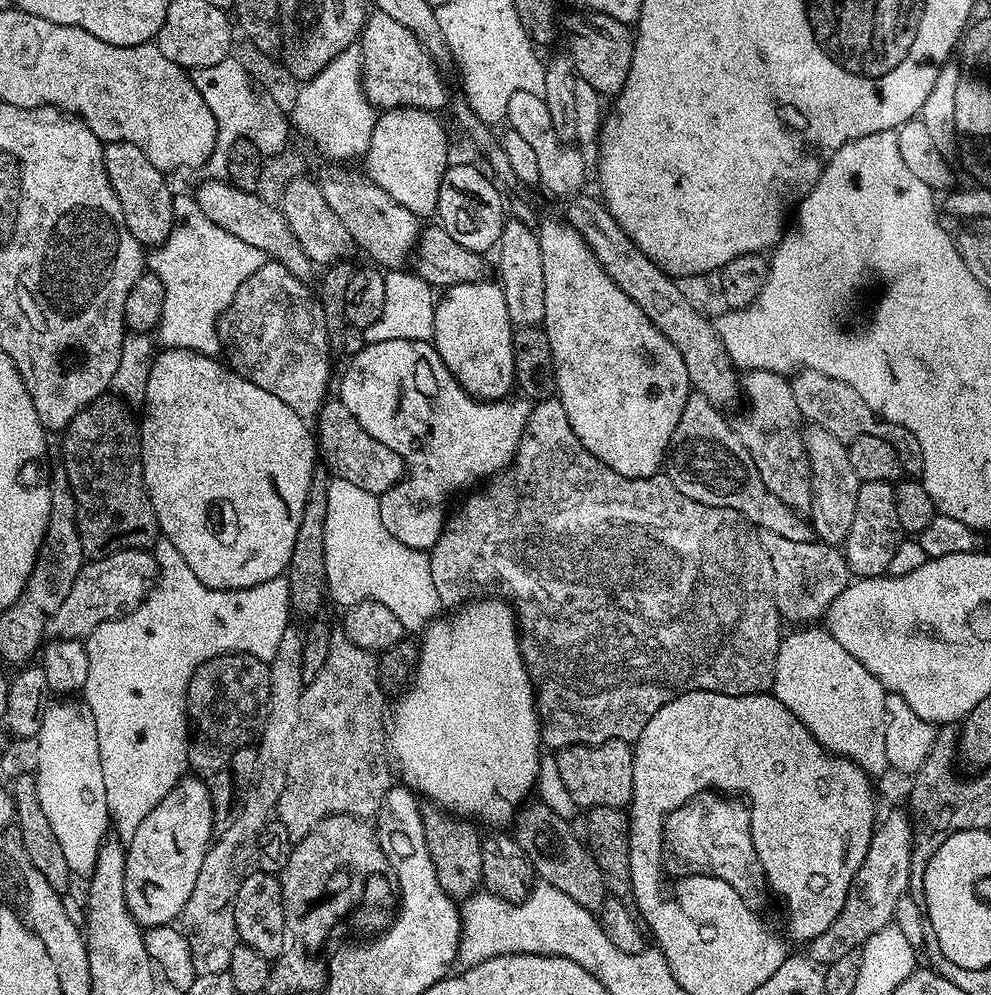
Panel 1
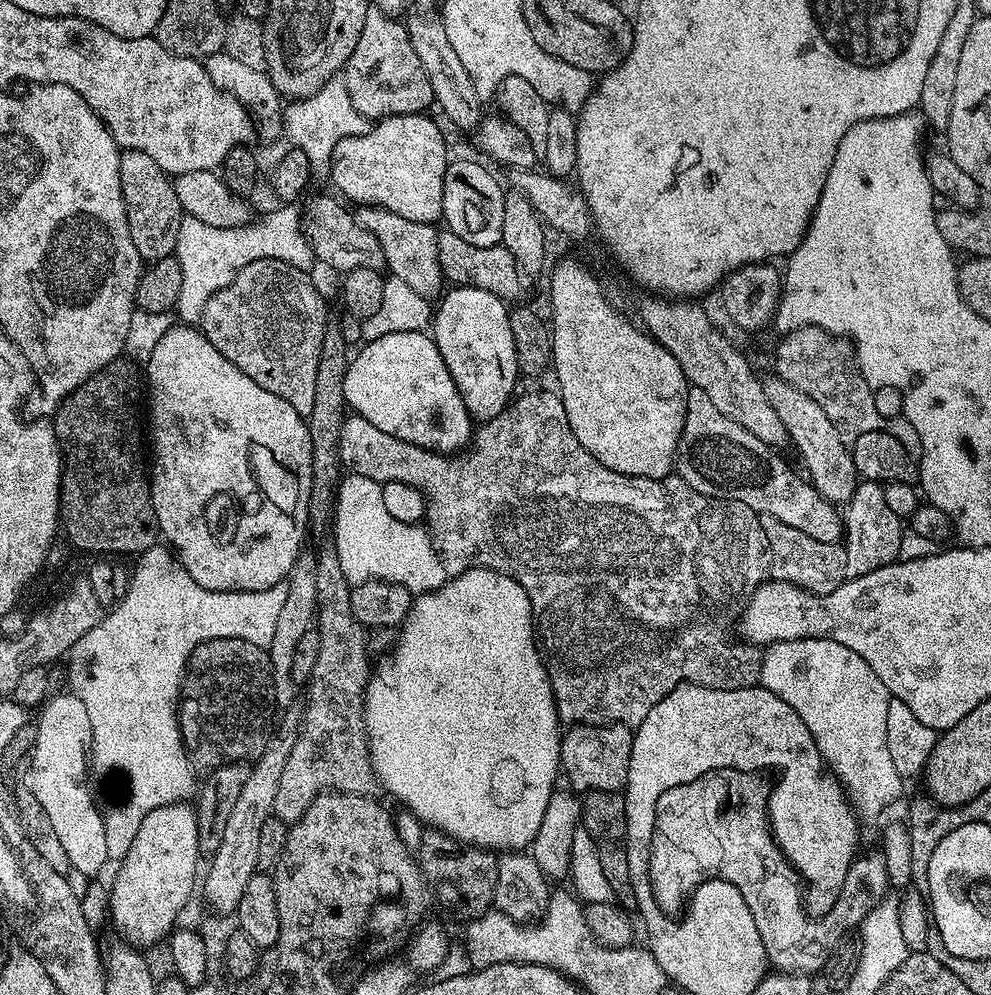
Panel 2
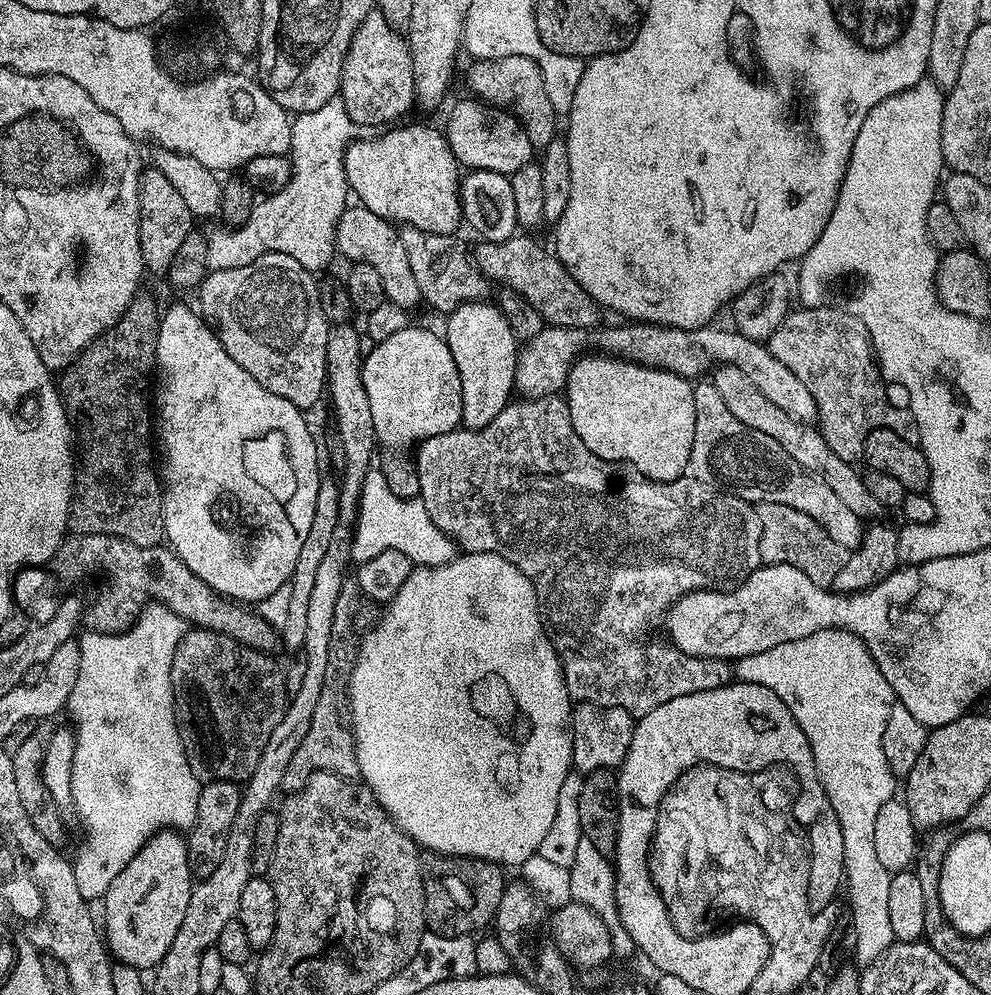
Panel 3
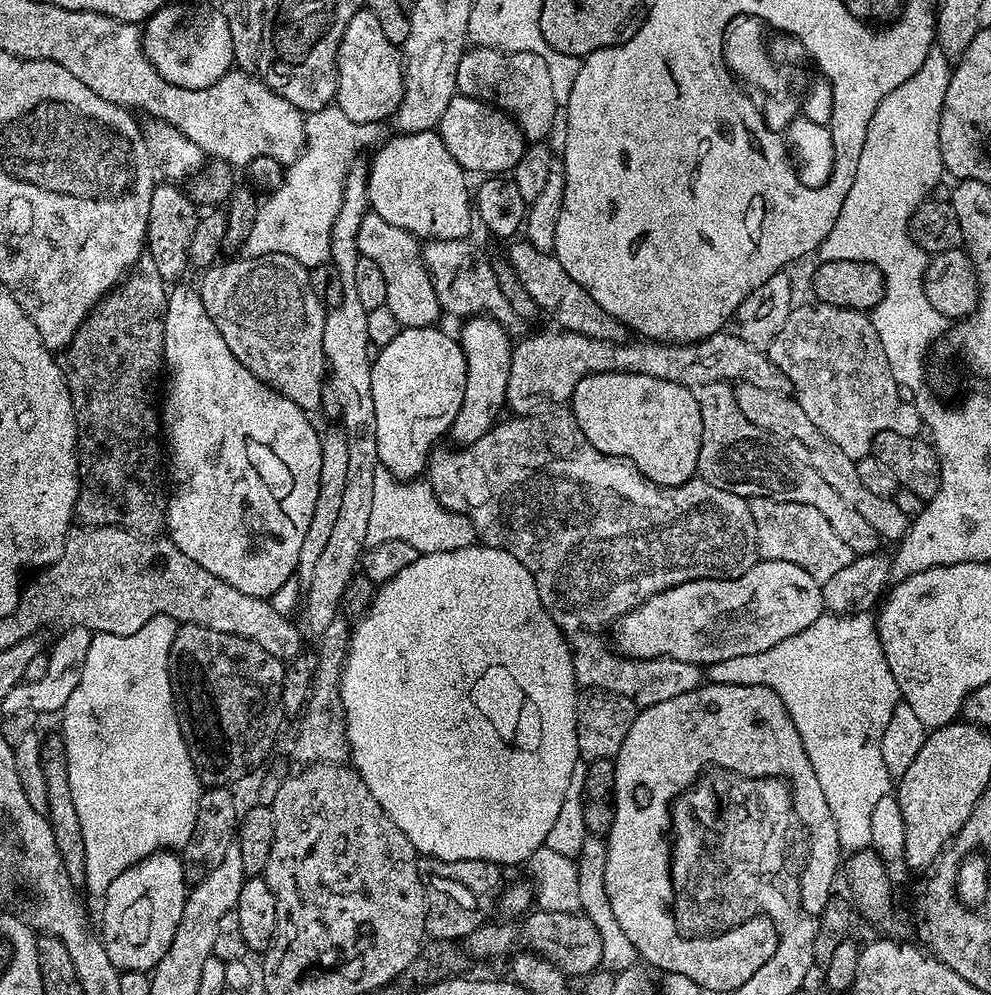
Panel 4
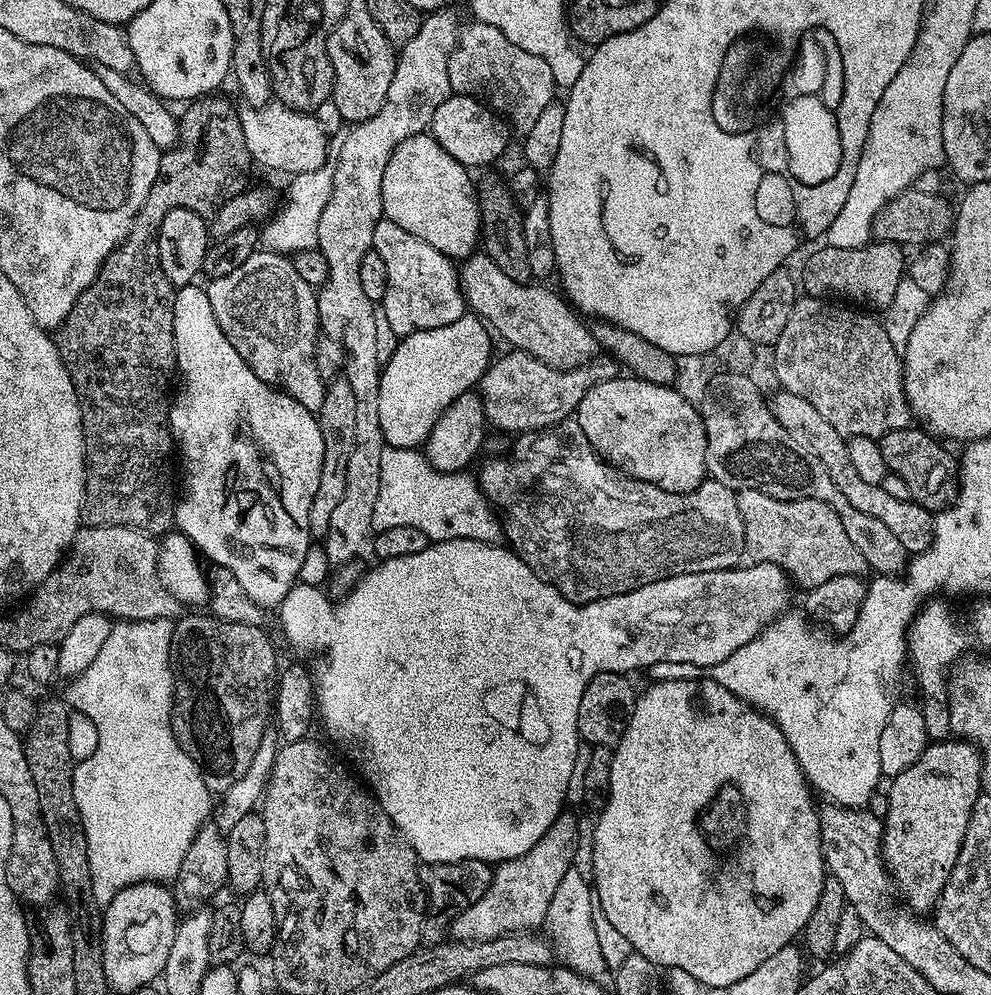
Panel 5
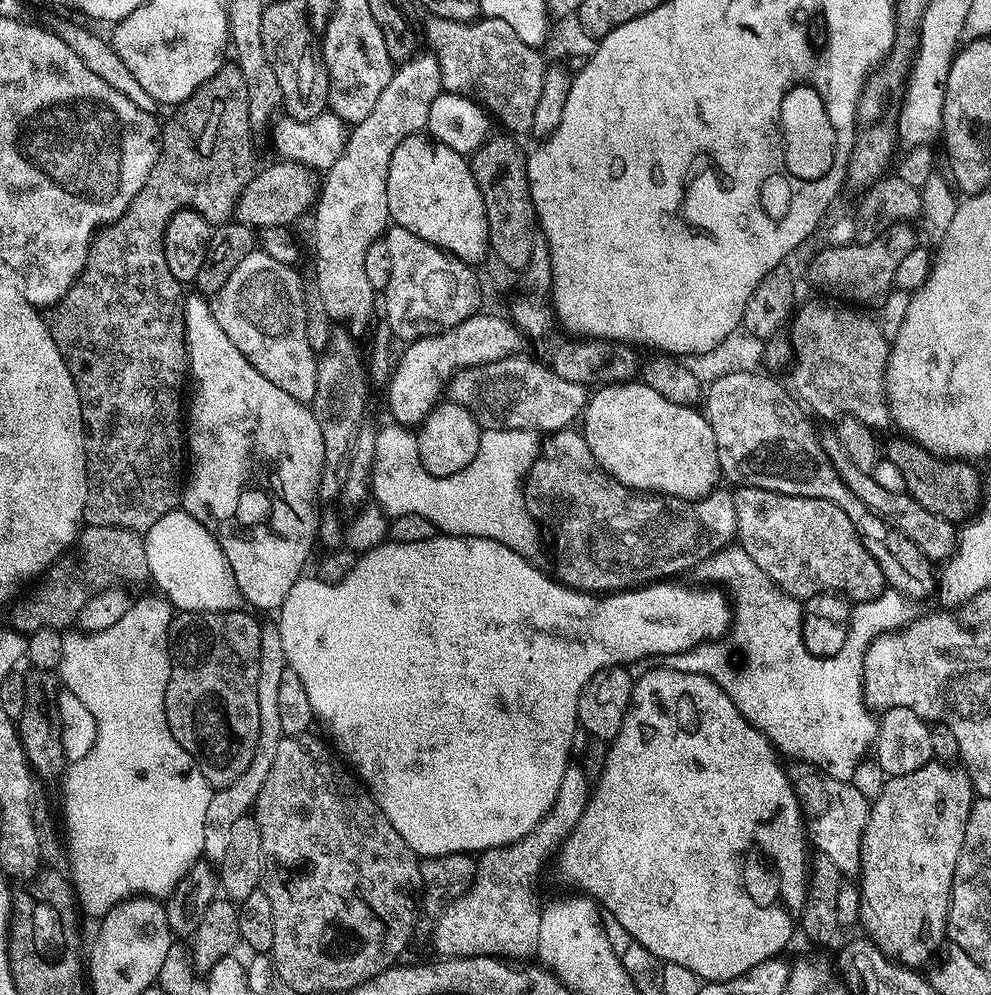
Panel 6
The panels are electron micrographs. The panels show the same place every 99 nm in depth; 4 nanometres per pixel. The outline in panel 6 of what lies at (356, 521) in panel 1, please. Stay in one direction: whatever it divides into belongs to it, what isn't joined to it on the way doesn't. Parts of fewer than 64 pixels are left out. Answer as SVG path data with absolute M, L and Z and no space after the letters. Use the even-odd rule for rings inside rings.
M388 422L384 429L376 432L374 442L374 462L370 477L370 496L389 517L402 514L422 514L422 518L430 518L441 533L450 536L473 536L474 538L490 538L510 546L518 554L532 558L536 552L535 520L524 502L524 482L528 479L528 471L538 455L542 444L541 433L535 430L483 430L478 442L478 454L474 454L474 462L466 466L466 470L458 470L458 474L449 476L432 476L420 465L418 442L403 424Z

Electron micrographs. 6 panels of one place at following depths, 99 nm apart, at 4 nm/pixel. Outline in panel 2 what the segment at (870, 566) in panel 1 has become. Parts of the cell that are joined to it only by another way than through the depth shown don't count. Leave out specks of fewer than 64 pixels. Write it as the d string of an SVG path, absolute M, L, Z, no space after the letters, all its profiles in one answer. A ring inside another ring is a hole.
M875 480L857 483L854 494L848 499L846 511L842 516L846 525L846 539L842 547L846 554L848 576L870 574L870 570L878 570L887 564L897 563L906 528L905 525L904 528L900 525L903 524L902 517L894 514L890 506L886 506L884 484Z

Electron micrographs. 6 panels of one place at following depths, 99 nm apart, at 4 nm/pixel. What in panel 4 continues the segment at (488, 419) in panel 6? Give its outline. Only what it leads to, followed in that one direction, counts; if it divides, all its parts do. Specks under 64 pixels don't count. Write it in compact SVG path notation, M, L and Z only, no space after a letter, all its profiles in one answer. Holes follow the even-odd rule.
M724 330L715 332L708 340L698 340L694 344L657 342L643 338L615 344L609 340L586 338L577 332L556 332L532 336L513 347L503 401L512 416L535 416L537 412L567 405L582 378L607 372L646 374L659 380L685 384L693 390L719 380L755 384L759 388L773 390L783 389L786 384L784 377L761 349L748 345L738 334L727 336Z

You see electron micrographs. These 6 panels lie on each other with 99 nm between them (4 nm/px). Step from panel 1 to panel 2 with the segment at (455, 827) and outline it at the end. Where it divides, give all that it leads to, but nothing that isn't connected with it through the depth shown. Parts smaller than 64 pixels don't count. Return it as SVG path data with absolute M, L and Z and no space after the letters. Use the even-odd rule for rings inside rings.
M428 826L423 830L425 832L420 836L418 867L431 895L433 892L456 916L475 918L488 912L493 907L497 857L489 849L461 844L438 828Z

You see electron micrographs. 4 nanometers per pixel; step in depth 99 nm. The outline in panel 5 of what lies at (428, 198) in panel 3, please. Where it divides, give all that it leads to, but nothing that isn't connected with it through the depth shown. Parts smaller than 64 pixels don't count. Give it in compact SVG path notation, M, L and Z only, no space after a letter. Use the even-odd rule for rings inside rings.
M430 134L406 138L390 154L386 174L382 174L383 219L402 226L406 234L422 238L443 256L460 262L477 251L482 240L478 188L465 168Z

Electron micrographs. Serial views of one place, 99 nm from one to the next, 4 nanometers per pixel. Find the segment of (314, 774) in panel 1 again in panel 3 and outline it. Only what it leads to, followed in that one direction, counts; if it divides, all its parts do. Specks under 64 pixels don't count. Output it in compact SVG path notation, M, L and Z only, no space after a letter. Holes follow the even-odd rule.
M345 579L334 605L334 626L330 630L330 662L326 662L326 678L322 682L322 694L314 709L310 730L290 759L286 769L283 791L291 794L301 792L306 782L316 772L333 772L345 778L359 777L360 767L356 757L356 736L352 732L352 700L348 689L352 683L352 671L358 655L358 632L356 636L356 611L360 608L362 593L355 579Z

